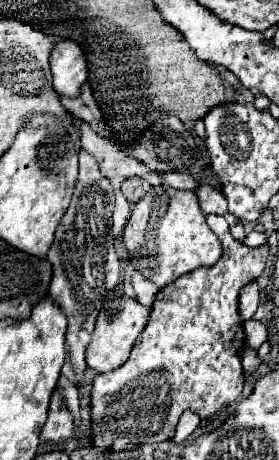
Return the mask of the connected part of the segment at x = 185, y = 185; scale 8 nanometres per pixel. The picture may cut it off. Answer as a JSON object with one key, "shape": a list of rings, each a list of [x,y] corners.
{"shape":[[[164,173],[164,185],[170,185],[174,189],[186,189],[186,191],[196,191],[200,183],[196,183],[188,173]]]}

